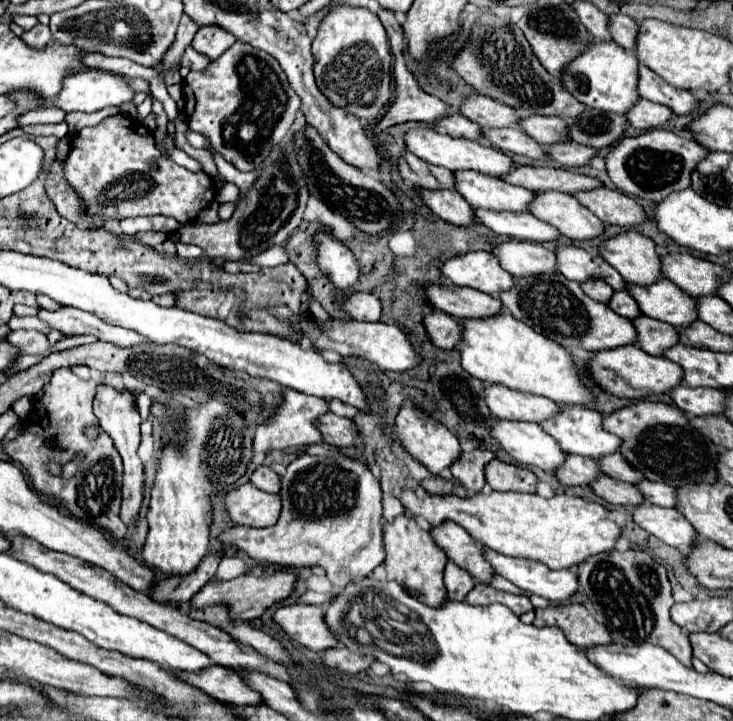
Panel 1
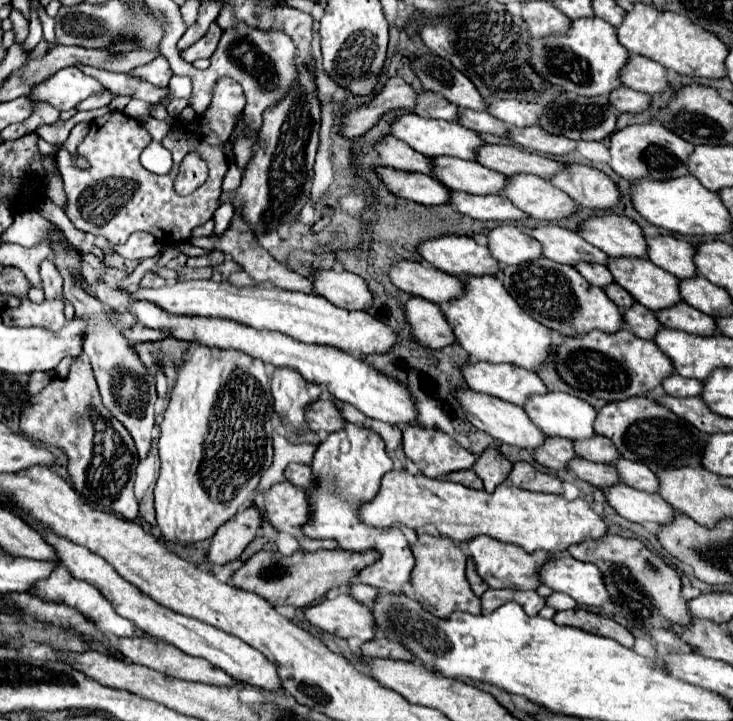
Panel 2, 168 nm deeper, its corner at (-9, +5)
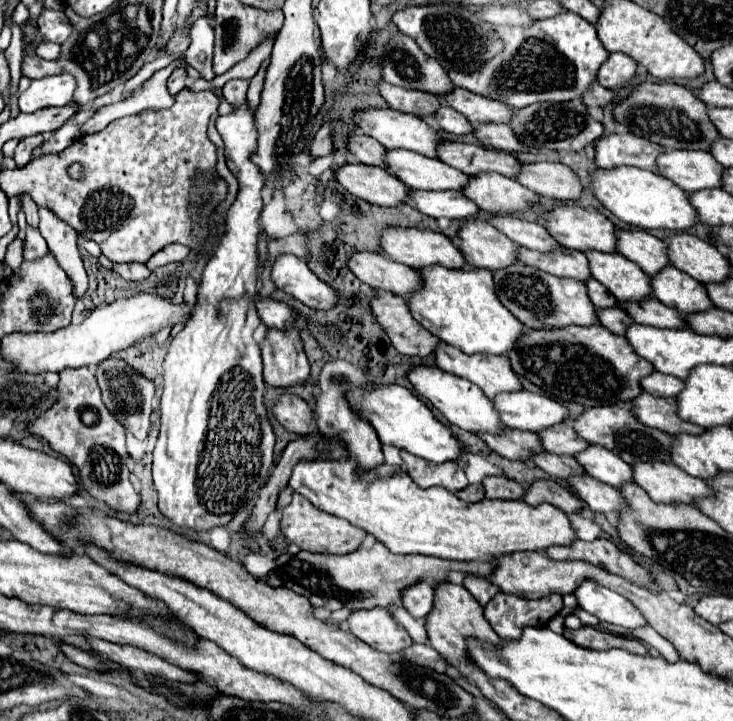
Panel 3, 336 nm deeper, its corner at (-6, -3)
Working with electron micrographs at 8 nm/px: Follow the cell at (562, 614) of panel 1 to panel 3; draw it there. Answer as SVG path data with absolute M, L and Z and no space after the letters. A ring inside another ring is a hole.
M582 626L578 630L570 630L570 628L564 628L564 636L582 646L582 648L590 648L590 650L610 650L610 648L622 648L626 652L632 652L632 654L648 654L646 646L636 640L636 638L628 638L628 636L620 636L620 634L612 634L612 632L602 632L598 628L592 628L592 626Z

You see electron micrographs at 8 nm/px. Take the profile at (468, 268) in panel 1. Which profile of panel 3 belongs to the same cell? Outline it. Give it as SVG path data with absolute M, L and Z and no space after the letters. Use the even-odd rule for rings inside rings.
M386 228L384 234L382 234L382 240L380 240L380 246L382 246L382 252L400 262L400 264L406 264L410 268L424 268L424 266L444 266L444 268L450 268L450 270L466 270L468 264L464 264L464 254L460 252L460 248L444 234L440 232L430 232L430 230L418 230L418 228Z

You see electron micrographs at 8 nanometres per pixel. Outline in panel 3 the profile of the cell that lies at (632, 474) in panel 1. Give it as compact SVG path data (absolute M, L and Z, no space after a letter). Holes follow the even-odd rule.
M570 424L552 426L544 432L540 432L540 438L544 442L544 450L552 452L552 454L576 456L576 452L584 452L584 448L588 448L588 442L580 440L580 436L576 436L576 432L572 430Z

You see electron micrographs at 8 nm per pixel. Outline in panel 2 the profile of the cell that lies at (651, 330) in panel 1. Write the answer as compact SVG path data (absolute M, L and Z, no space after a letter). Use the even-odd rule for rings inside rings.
M637 302L633 306L629 306L627 310L623 310L623 322L627 322L627 326L631 328L631 332L639 338L647 338L653 340L653 334L659 330L659 322L655 320L655 314L645 308L639 306Z

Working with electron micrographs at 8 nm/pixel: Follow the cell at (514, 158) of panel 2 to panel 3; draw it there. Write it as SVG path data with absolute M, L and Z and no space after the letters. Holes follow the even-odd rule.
M442 142L438 148L438 160L458 168L460 172L466 172L468 176L498 172L502 176L516 178L522 168L522 162L512 154L462 142Z

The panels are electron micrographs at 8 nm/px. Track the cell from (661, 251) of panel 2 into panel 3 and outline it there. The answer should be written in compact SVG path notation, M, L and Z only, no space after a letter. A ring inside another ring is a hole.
M618 230L618 252L622 256L626 256L628 260L636 262L648 276L656 276L662 268L670 266L670 260L668 260L668 250L666 250L666 242L648 234L646 230Z

